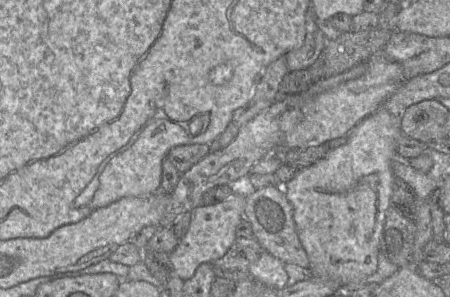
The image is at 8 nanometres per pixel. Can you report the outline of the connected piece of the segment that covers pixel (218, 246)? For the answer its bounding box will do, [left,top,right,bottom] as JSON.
[169,194,246,281]

